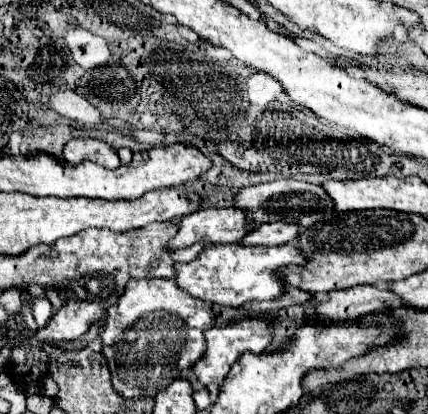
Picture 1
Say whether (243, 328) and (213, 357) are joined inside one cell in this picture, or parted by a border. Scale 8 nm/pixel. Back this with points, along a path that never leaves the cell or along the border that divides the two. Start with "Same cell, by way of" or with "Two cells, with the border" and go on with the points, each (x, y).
Same cell, by way of (222, 333)

